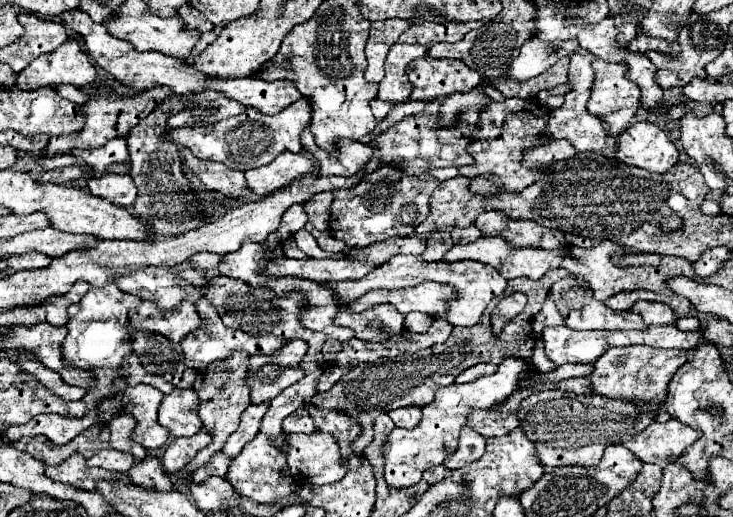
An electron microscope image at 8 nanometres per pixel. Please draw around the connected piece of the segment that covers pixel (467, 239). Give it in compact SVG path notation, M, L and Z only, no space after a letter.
M474 224L466 226L466 228L454 228L450 234L452 234L454 244L470 244L482 236L482 232Z

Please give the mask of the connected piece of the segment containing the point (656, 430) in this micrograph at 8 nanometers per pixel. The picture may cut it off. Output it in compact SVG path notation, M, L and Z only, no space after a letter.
M672 418L664 424L658 422L650 424L640 434L630 438L624 446L632 454L636 454L642 462L650 462L666 468L698 438L700 438L698 430Z

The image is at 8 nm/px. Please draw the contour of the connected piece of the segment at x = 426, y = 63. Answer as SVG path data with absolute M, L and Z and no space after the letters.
M418 58L406 66L406 74L412 82L410 100L444 98L454 92L468 92L482 82L482 74L458 60Z

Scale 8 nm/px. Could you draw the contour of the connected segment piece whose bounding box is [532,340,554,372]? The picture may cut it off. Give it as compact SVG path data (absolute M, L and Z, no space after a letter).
M536 340L536 346L534 346L534 356L532 356L532 364L536 370L540 372L550 372L554 370L554 364L550 362L550 358L544 354L544 346L542 346L542 340Z

